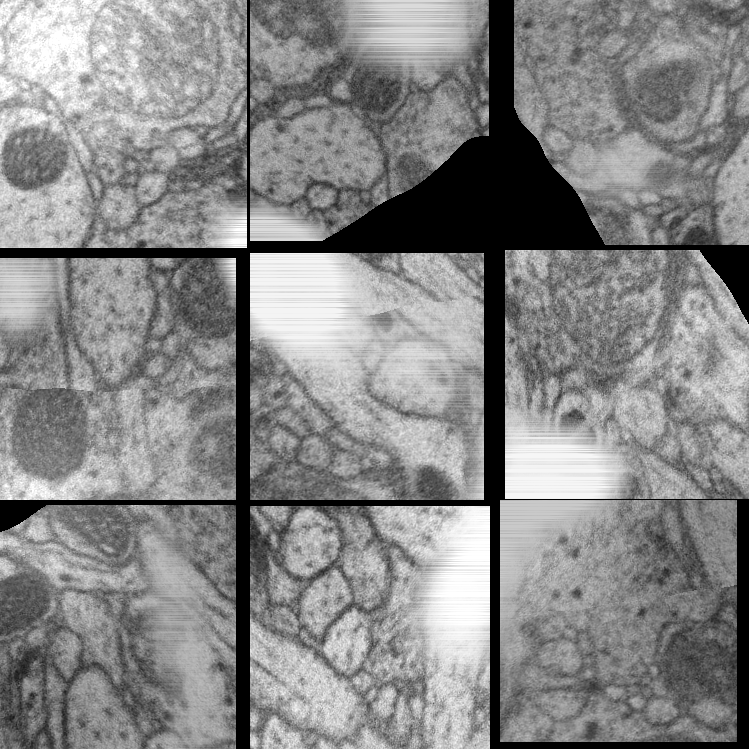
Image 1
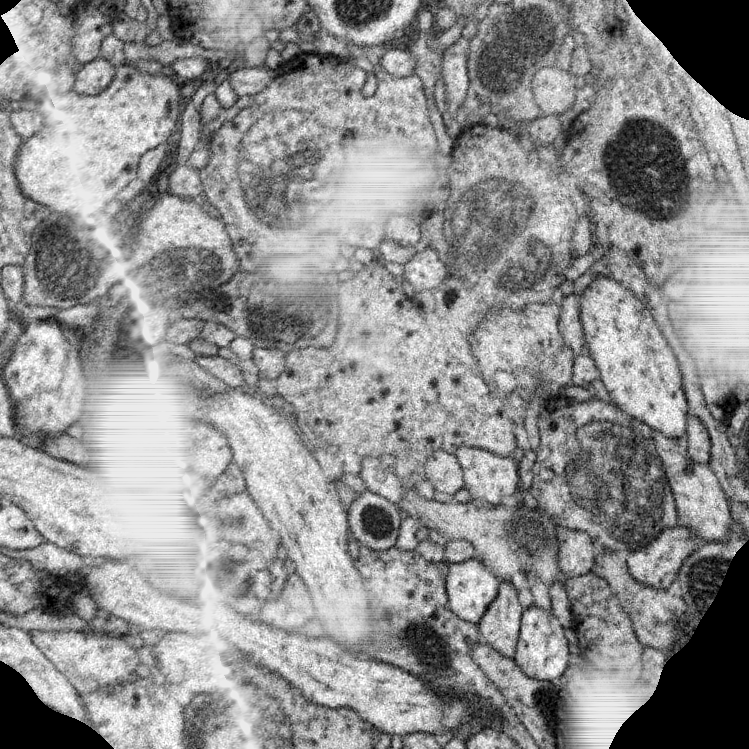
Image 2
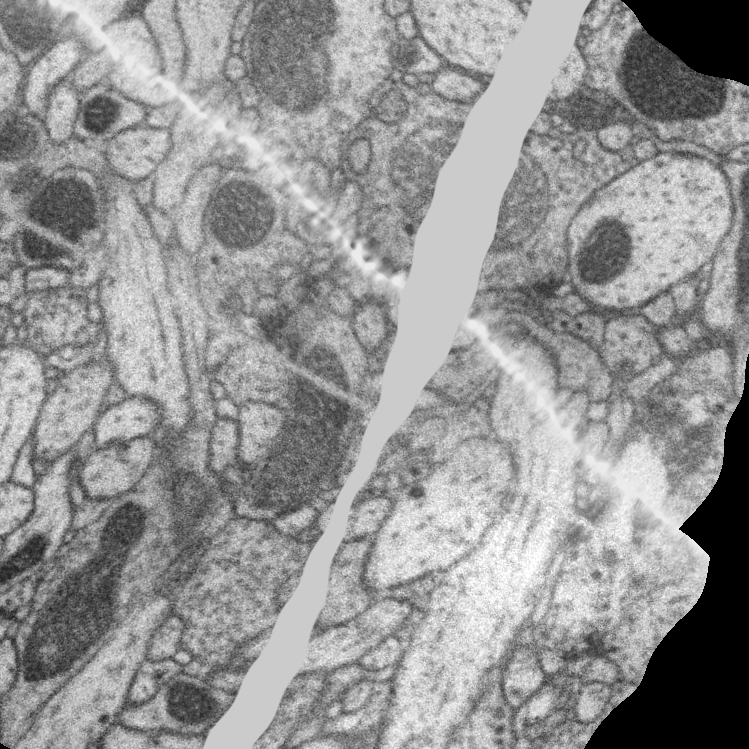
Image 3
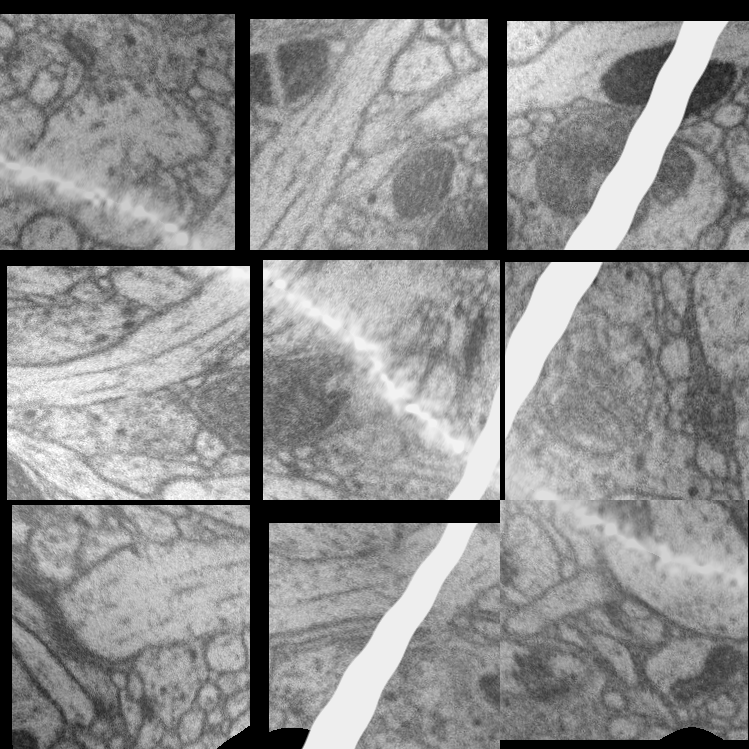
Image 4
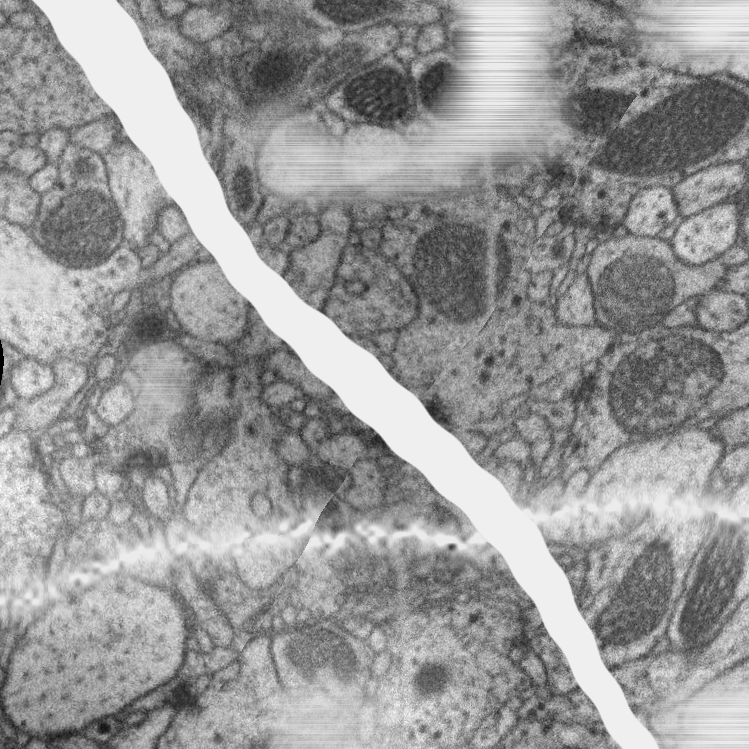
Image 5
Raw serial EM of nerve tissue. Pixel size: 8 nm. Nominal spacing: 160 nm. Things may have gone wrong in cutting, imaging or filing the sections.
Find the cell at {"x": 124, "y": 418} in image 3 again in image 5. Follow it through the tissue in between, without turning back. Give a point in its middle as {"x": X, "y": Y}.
{"x": 651, "y": 211}

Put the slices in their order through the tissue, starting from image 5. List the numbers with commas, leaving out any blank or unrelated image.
5, 2, 1, 4, 3

